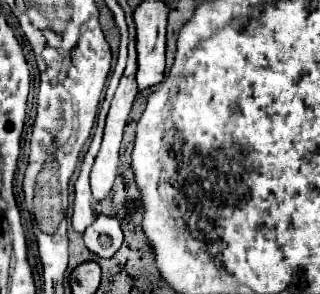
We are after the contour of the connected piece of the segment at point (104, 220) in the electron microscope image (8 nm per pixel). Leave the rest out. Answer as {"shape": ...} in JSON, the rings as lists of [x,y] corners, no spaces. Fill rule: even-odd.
{"shape":[[[98,214],[96,220],[84,232],[84,244],[88,250],[102,258],[110,258],[122,246],[122,228],[116,216]]]}

